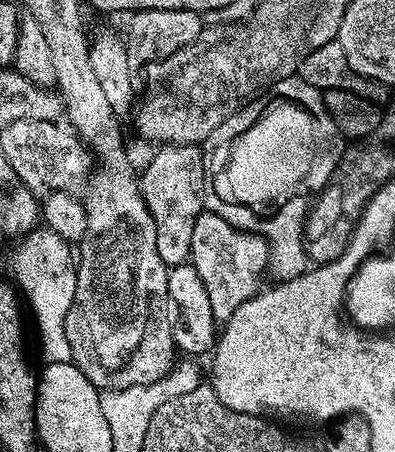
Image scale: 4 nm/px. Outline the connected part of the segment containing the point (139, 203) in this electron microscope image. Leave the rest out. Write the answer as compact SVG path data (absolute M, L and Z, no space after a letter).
M132 183L132 191L84 191L84 204L86 230L76 245L76 295L66 319L70 360L99 391L146 385L164 376L176 360L168 316L168 267L156 251L152 215L142 198L140 183Z

